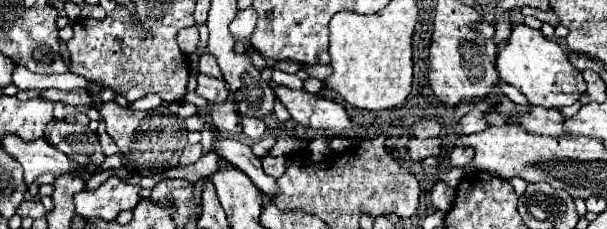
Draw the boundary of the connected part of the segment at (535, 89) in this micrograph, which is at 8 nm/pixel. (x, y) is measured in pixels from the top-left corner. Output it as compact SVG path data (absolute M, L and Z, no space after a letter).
M514 24L510 34L510 46L506 46L496 60L496 68L500 72L500 78L518 88L532 106L542 108L564 108L578 100L580 94L586 92L586 82L582 78L582 72L576 70L570 62L564 50L548 40L540 30L532 30L526 24Z

